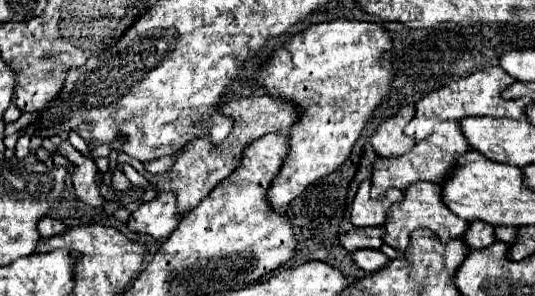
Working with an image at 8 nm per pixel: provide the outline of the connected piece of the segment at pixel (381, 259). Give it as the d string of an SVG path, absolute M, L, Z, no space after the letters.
M374 249L354 251L352 257L354 257L354 263L358 263L358 267L362 267L368 273L380 271L380 269L384 269L390 263L390 259L382 251L374 251Z

